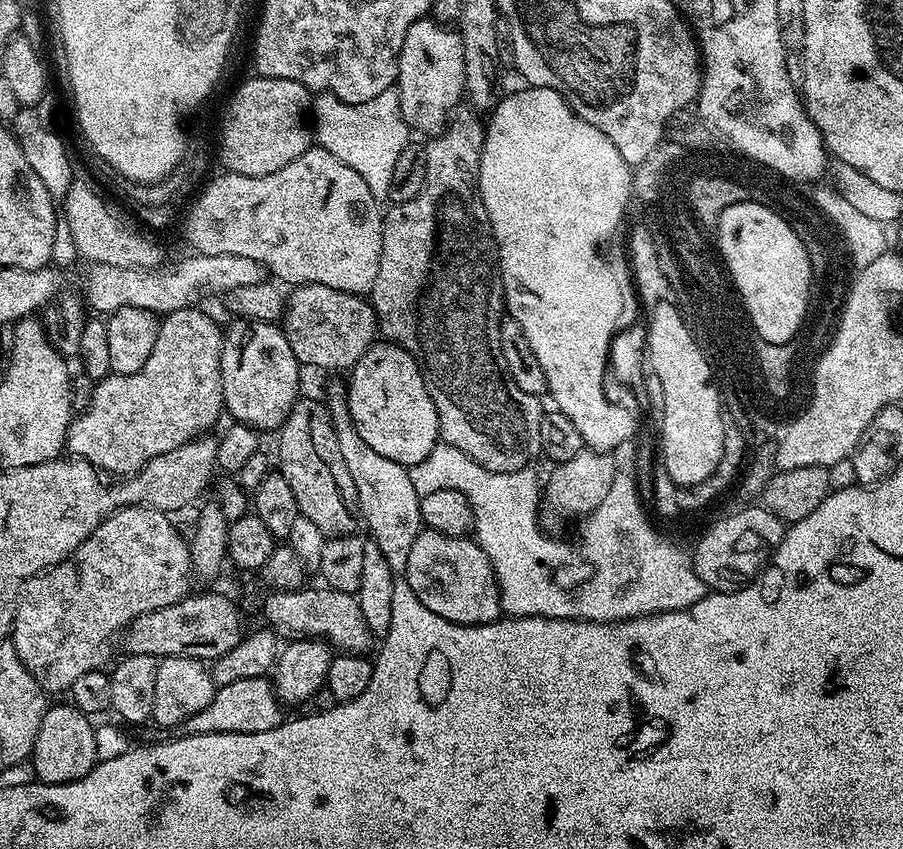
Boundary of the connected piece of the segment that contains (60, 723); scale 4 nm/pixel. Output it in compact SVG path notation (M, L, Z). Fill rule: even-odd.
M70 702L53 703L44 711L42 726L38 726L38 738L34 738L34 746L30 763L35 779L41 784L69 784L96 767L98 761L95 754L95 727L93 721L80 712Z

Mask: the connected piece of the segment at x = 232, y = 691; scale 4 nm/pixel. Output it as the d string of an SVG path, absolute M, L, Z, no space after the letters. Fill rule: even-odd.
M268 676L258 678L242 678L242 682L230 682L217 687L210 706L198 710L194 718L186 718L186 722L178 728L183 735L197 736L198 734L262 734L262 730L274 730L286 719L276 692L272 688Z

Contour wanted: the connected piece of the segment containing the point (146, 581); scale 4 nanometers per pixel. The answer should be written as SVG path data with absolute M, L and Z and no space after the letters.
M141 504L118 508L92 531L90 538L86 538L84 545L74 554L76 564L65 562L47 569L42 578L35 581L36 588L28 586L21 592L16 604L16 617L12 619L10 643L22 666L26 666L44 693L67 693L74 686L74 681L82 678L82 674L101 671L112 656L108 643L115 636L117 639L142 614L170 606L193 591L189 541L180 537L172 520L169 513Z

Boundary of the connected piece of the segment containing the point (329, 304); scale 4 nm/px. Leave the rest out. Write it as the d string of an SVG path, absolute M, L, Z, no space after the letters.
M298 284L287 293L282 331L302 366L351 370L377 339L376 310L364 296L321 284Z

